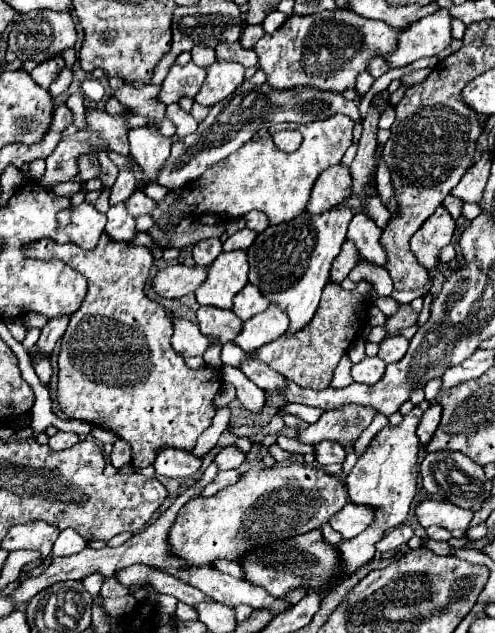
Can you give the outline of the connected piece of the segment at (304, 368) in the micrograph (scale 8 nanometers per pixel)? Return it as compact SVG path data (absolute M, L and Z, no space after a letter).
M330 282L322 292L322 300L312 322L304 330L296 332L294 336L284 334L278 340L258 348L254 358L266 362L272 370L280 372L282 376L296 382L298 386L324 390L330 386L334 368L338 366L342 354L348 350L348 346L362 330L364 320L366 320L366 304L362 302L362 298Z

